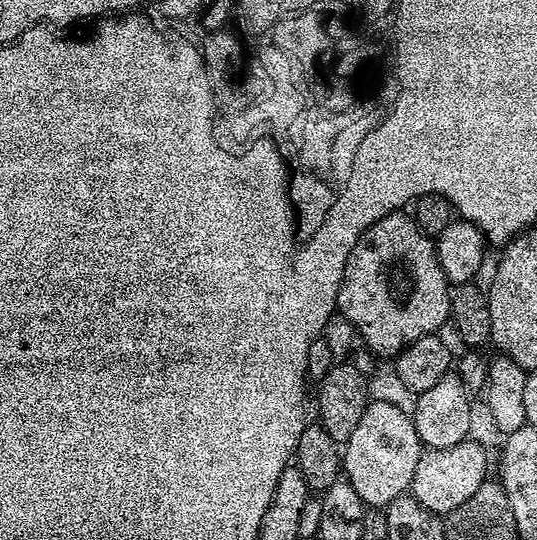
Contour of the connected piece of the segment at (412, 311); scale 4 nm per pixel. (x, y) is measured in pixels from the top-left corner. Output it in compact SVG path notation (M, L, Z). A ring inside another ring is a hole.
M406 213L385 215L362 234L352 245L344 265L344 277L338 294L337 310L357 331L357 338L366 342L378 355L397 356L407 346L426 335L441 332L450 319L452 284L438 260L435 240L425 235Z

